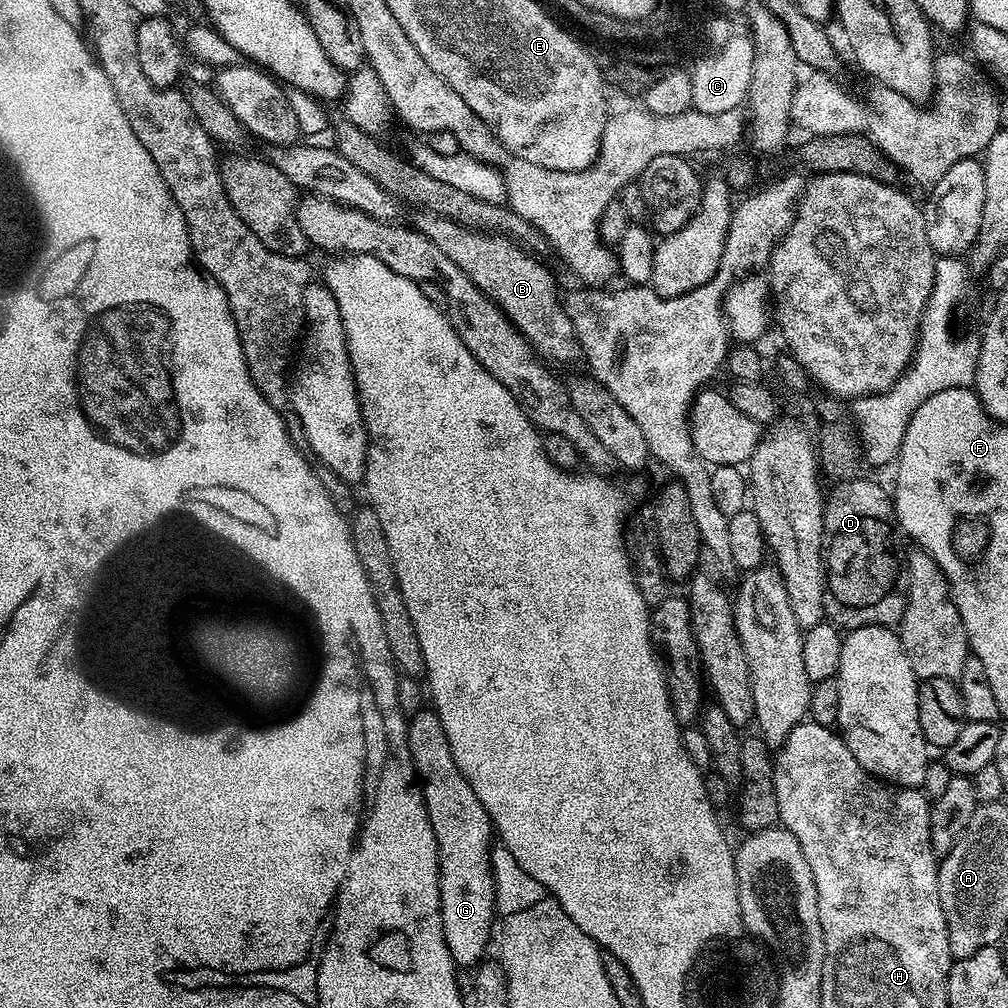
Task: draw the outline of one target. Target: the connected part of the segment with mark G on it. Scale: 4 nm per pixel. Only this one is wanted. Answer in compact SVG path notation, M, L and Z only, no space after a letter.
M434 710L420 712L407 721L408 749L416 767L420 788L424 792L426 810L430 818L430 826L434 830L434 838L440 855L440 913L442 914L442 930L446 938L446 946L450 950L452 960L457 966L472 964L476 966L485 959L484 951L488 943L493 943L494 928L492 920L497 919L494 906L494 874L492 873L492 846L494 829L492 820L486 814L482 802L478 802L478 794L470 790L470 782L458 770L458 762L454 762L454 754L450 754L450 742L446 738L446 730L442 730L442 722Z

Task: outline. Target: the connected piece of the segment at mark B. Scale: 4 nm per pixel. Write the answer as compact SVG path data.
M417 211L414 227L463 270L496 305L508 315L508 321L522 333L549 365L572 364L581 359L580 344L576 341L574 326L562 303L562 292L556 289L552 272L535 255L529 254L513 239L501 234L476 231L444 219L432 211Z

